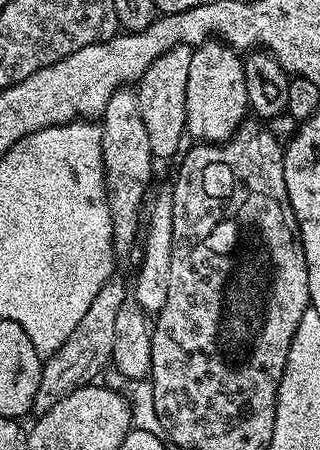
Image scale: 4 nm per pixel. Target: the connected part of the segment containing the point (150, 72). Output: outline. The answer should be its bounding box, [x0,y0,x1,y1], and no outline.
[137,43,192,160]

